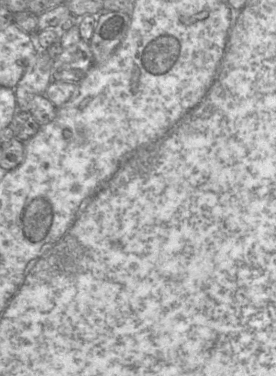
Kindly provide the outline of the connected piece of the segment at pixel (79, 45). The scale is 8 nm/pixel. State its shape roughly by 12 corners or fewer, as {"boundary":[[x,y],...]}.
{"boundary":[[89,42],[62,48],[52,80],[79,83],[92,67]]}

